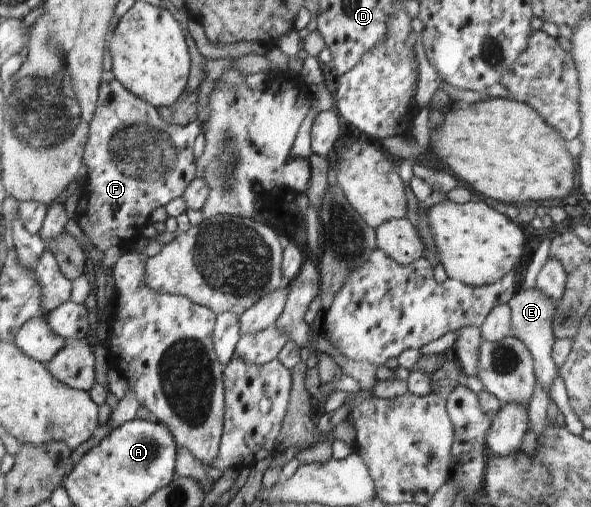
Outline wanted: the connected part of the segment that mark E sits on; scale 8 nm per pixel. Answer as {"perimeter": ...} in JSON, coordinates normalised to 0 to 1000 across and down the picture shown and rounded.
{"perimeter":[[[909,564],[898,570],[882,570],[860,594],[865,611],[865,649],[861,663],[873,665],[892,684],[904,720],[904,742],[907,755],[919,761],[924,773],[944,740],[944,728],[932,706],[932,684],[941,665],[936,657],[936,631],[941,615],[941,600],[929,590]]]}

